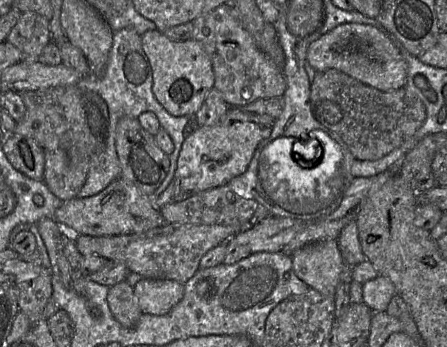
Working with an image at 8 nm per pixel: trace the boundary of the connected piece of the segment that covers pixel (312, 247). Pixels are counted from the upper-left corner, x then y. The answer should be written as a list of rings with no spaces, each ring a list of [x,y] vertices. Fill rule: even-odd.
[[[337,240],[306,245],[294,252],[291,259],[293,272],[310,289],[326,298],[335,298],[337,285],[347,269]]]

